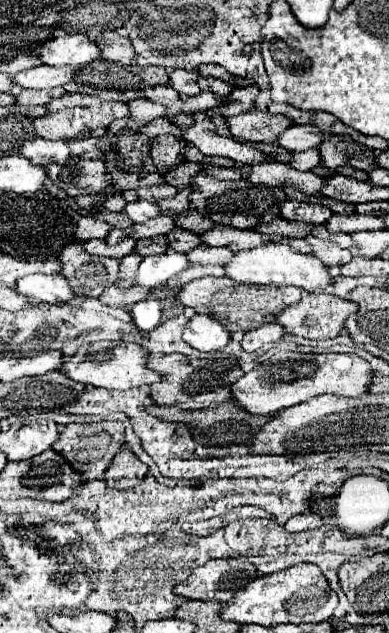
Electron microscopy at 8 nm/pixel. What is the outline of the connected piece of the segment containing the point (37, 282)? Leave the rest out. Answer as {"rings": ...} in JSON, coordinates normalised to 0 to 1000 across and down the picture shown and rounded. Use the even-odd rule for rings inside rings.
{"rings":[[[67,434],[41,444],[41,460],[103,479],[154,482],[190,472],[190,460],[159,434]]]}

